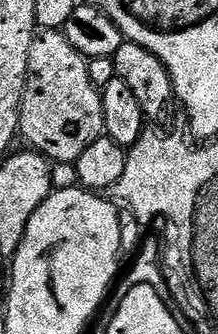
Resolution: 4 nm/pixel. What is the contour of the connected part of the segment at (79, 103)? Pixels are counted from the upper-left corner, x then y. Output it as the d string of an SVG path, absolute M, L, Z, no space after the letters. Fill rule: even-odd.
M42 30L35 35L28 54L28 74L26 89L22 95L22 105L18 115L18 126L21 139L26 139L31 149L42 153L47 160L59 164L74 164L104 135L104 106L99 85L94 85L90 77L91 61L87 59L81 48L62 30Z

